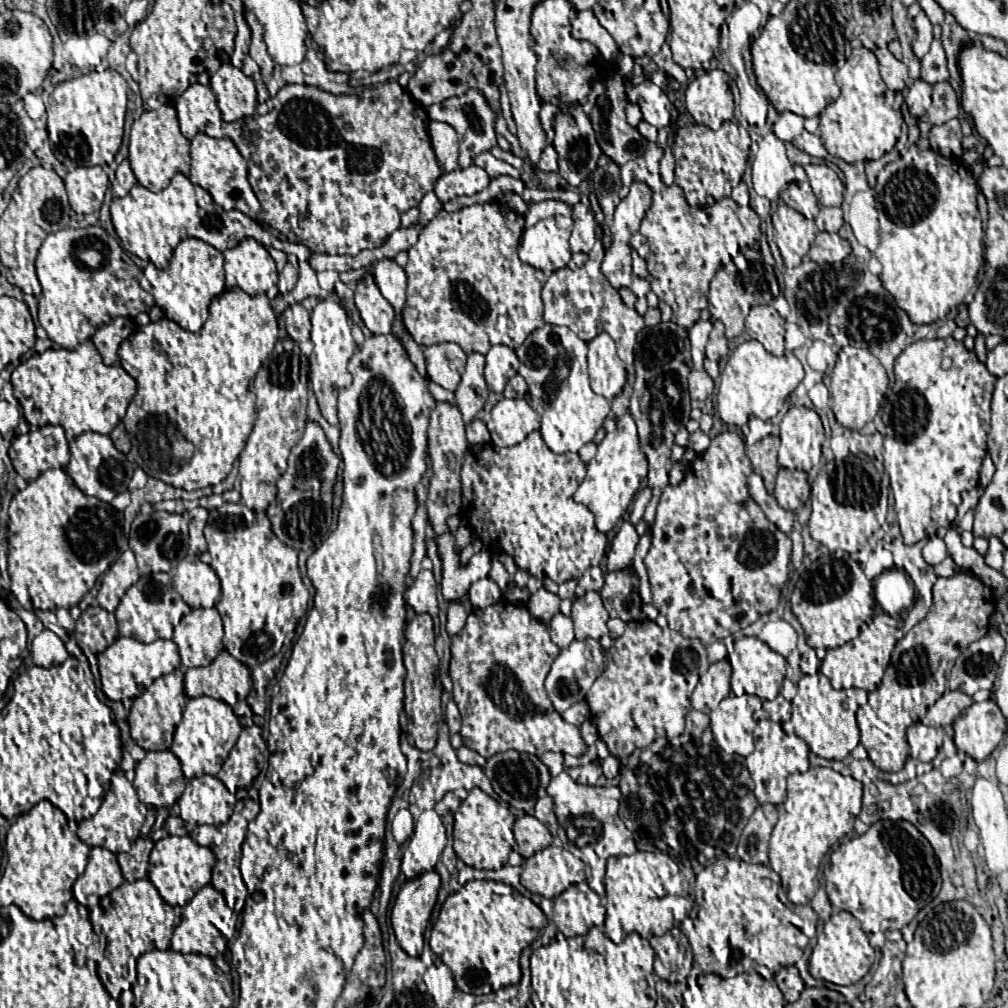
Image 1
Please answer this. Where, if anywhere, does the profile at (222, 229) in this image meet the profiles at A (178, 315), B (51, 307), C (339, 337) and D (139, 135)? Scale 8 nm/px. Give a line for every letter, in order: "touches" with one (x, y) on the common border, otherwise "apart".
A: touches (177, 245)
B: touches (121, 246)
C: apart
D: touches (166, 186)

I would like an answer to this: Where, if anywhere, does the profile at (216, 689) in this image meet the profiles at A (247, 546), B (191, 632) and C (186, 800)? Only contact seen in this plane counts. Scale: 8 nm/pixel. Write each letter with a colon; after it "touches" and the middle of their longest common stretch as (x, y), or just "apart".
A: touches (237, 659)
B: touches (206, 664)
C: apart

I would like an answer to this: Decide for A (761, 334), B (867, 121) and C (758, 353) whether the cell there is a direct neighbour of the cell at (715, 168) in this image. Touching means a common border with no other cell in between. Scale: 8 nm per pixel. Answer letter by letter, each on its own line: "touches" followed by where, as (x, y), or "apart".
A: apart
B: apart
C: apart

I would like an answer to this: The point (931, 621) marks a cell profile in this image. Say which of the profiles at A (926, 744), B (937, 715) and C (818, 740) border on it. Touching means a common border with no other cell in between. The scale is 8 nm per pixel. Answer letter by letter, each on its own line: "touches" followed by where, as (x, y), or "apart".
A: touches (906, 735)
B: touches (937, 699)
C: touches (856, 719)

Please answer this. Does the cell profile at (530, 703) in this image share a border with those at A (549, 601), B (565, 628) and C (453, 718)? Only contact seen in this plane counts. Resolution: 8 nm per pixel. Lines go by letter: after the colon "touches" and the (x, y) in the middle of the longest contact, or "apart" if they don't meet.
A: touches (535, 617)
B: touches (552, 638)
C: touches (459, 714)

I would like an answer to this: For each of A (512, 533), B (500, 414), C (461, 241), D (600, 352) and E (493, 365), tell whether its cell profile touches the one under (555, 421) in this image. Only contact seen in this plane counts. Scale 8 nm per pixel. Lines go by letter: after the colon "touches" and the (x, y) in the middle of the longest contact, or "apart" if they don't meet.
A: touches (552, 450)
B: touches (533, 409)
C: touches (529, 334)
D: touches (601, 395)
E: touches (518, 360)

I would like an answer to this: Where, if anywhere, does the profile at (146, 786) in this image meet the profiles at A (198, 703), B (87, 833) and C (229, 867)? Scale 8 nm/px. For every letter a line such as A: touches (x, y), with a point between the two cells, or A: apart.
A: touches (179, 762)
B: touches (138, 796)
C: apart

